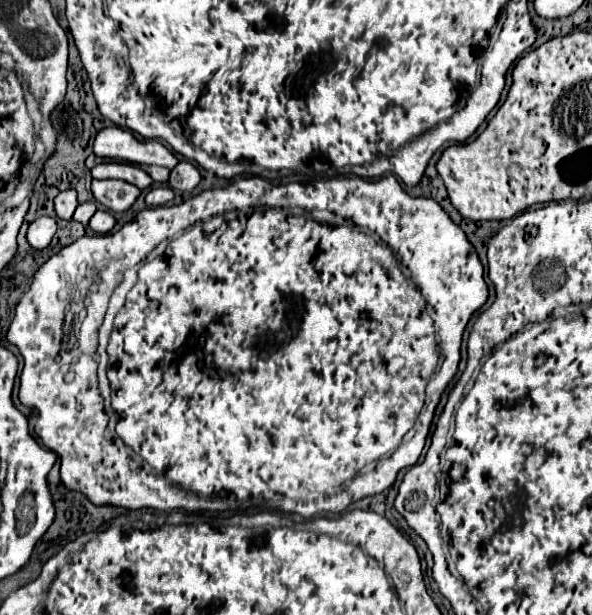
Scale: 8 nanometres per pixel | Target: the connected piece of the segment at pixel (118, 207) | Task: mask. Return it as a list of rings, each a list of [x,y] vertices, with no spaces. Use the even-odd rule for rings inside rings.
[[[93,180],[91,190],[95,200],[113,212],[129,210],[141,192],[139,188],[123,180]]]

